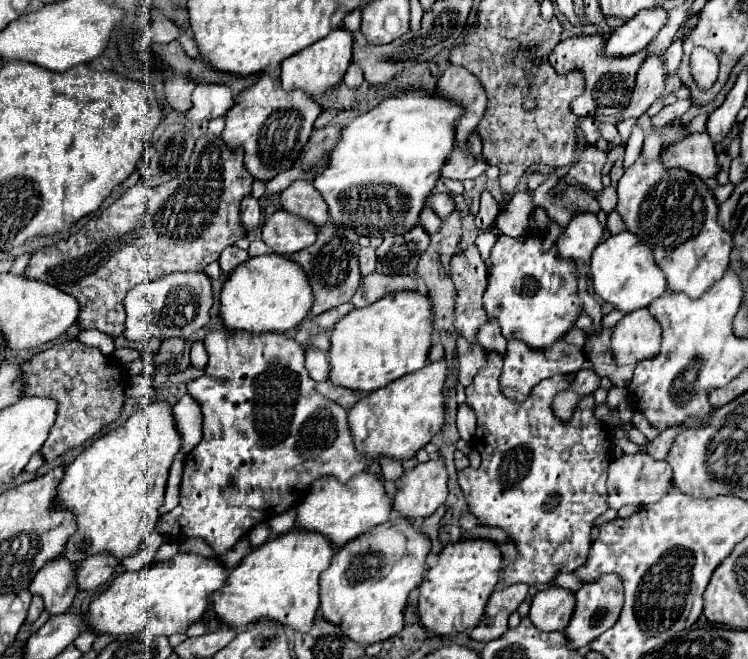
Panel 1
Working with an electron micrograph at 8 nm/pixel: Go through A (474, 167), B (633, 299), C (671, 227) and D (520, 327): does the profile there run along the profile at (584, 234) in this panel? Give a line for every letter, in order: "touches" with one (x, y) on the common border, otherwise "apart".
A: apart
B: touches (590, 276)
C: apart
D: touches (562, 257)

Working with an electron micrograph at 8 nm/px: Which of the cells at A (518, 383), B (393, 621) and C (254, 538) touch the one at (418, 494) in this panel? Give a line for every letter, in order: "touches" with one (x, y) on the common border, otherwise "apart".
A: apart
B: touches (405, 518)
C: apart

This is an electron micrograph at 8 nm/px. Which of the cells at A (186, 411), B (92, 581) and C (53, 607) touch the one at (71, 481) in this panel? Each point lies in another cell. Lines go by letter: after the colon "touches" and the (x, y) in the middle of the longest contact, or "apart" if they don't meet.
A: touches (176, 427)
B: touches (100, 554)
C: touches (67, 560)

